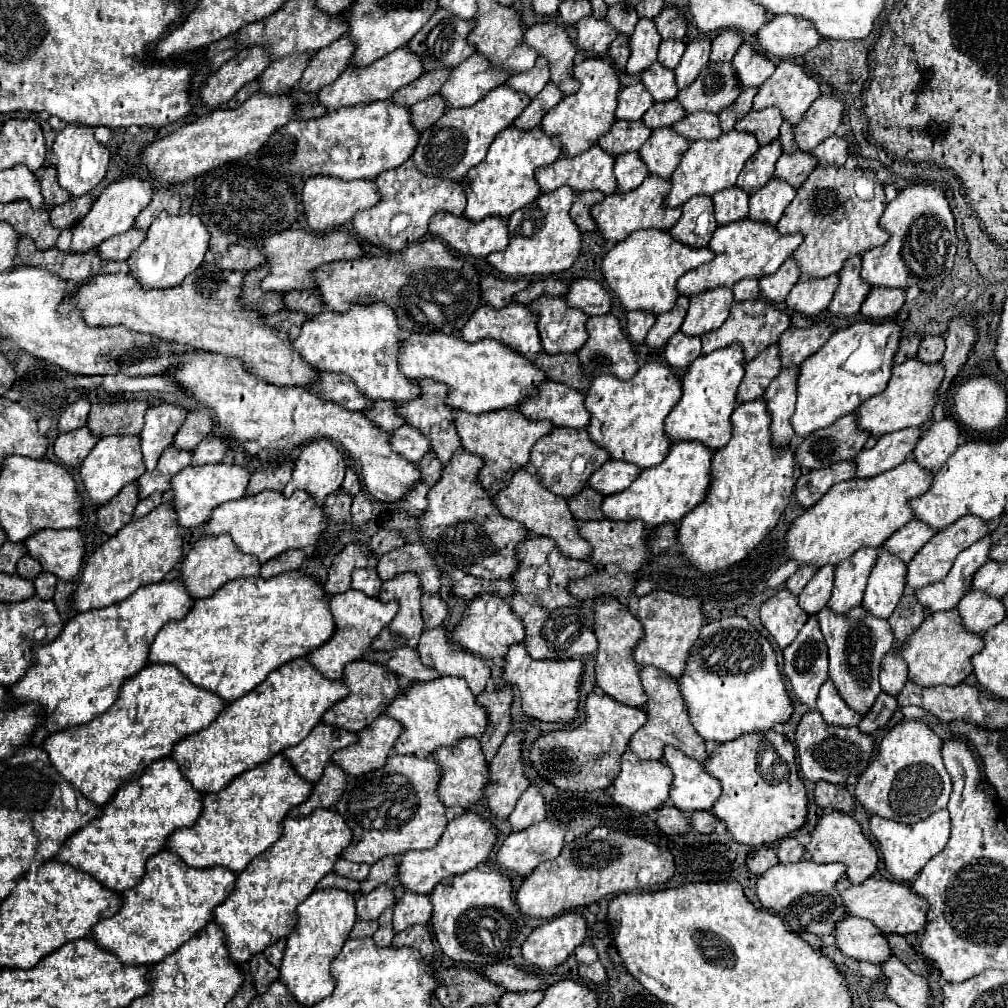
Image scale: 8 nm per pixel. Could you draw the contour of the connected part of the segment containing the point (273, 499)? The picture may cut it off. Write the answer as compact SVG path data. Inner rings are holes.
M295 490L291 498L285 498L281 492L259 492L255 496L225 502L217 506L211 518L201 526L203 536L229 534L243 554L255 556L261 564L291 548L315 546L323 530L323 504L317 504L313 502L313 498L307 498L307 492L303 490Z

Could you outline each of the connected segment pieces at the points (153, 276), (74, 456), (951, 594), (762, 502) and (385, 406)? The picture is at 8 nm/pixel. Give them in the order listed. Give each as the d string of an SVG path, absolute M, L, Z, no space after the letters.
M161 214L151 228L147 230L145 240L135 250L135 254L129 256L129 274L145 288L173 288L183 282L187 274L199 268L199 264L205 258L209 246L209 232L199 216L193 214L179 214L179 216L167 216Z
M83 426L79 430L59 434L53 444L53 450L55 450L55 456L59 458L61 464L71 466L71 468L79 468L95 444L97 444L97 440L89 432L89 428Z
M983 536L979 542L971 544L955 558L955 564L945 580L915 592L915 596L919 596L919 602L923 602L925 606L925 614L933 614L937 610L951 610L957 606L959 598L963 598L963 594L971 590L971 578L975 570L987 562L987 552L991 544L991 536Z
M761 398L753 402L743 402L733 410L731 414L733 434L731 434L731 440L713 454L711 484L709 484L707 496L699 506L695 506L679 522L677 542L685 546L681 554L693 568L701 572L715 572L715 570L723 570L727 566L741 562L777 526L779 516L783 514L785 506L791 500L793 484L799 478L801 468L795 464L791 448L783 450L781 454L771 448L769 424L771 424L771 416L767 414L765 402Z
M375 400L369 408L363 410L363 414L385 432L391 432L401 424L405 424L403 418L395 418L395 402L387 400Z

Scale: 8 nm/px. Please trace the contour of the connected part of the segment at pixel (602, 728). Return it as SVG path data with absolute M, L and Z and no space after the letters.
M591 692L585 698L585 712L587 718L577 728L551 732L549 750L541 748L537 756L531 754L531 748L529 760L523 760L529 784L539 788L541 794L563 794L563 790L573 790L573 794L577 794L607 788L619 772L619 756L627 750L631 734L635 734L635 730L639 730L647 720L641 708L621 704L597 692Z

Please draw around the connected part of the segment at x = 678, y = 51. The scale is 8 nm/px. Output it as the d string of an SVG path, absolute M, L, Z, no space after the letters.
M663 40L661 46L659 46L659 56L657 56L657 60L659 60L665 68L675 70L677 64L679 64L679 60L681 60L681 56L683 56L683 52L685 52L683 40Z

